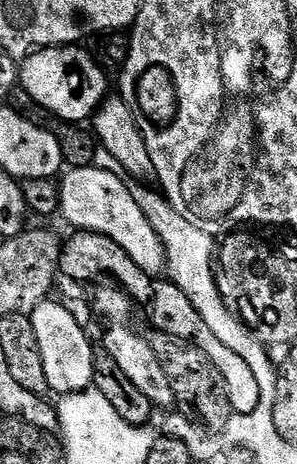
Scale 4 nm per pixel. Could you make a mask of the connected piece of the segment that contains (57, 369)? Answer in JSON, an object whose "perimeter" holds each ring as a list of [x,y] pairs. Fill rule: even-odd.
{"perimeter":[[[51,297],[37,305],[30,316],[50,390],[56,396],[62,397],[90,388],[97,379],[95,373],[97,351],[96,348],[91,348],[78,317],[65,304],[54,303],[54,298]]]}

